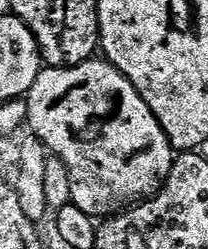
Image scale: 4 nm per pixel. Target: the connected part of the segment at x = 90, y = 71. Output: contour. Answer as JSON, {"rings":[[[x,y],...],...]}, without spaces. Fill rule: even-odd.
{"rings":[[[93,57],[87,63],[80,63],[76,67],[49,67],[45,66],[40,72],[40,76],[34,81],[34,85],[26,96],[28,104],[27,126],[32,126],[31,134],[47,148],[55,158],[62,160],[66,169],[70,173],[70,193],[72,194],[71,206],[82,209],[82,213],[93,217],[112,217],[133,205],[139,205],[152,198],[164,182],[168,180],[168,175],[172,171],[172,161],[174,158],[174,148],[168,134],[165,133],[162,125],[156,119],[150,109],[150,105],[141,97],[138,89],[117,67],[100,57]]]}

